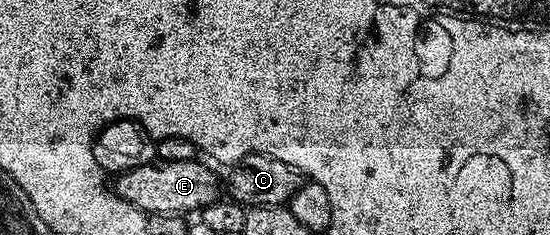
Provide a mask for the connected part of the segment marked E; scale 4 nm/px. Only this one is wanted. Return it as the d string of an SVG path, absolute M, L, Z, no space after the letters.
M200 159L187 162L167 162L162 160L147 166L132 168L116 177L115 191L127 202L131 202L140 212L158 216L179 216L200 213L202 208L216 203L223 192L223 184Z

